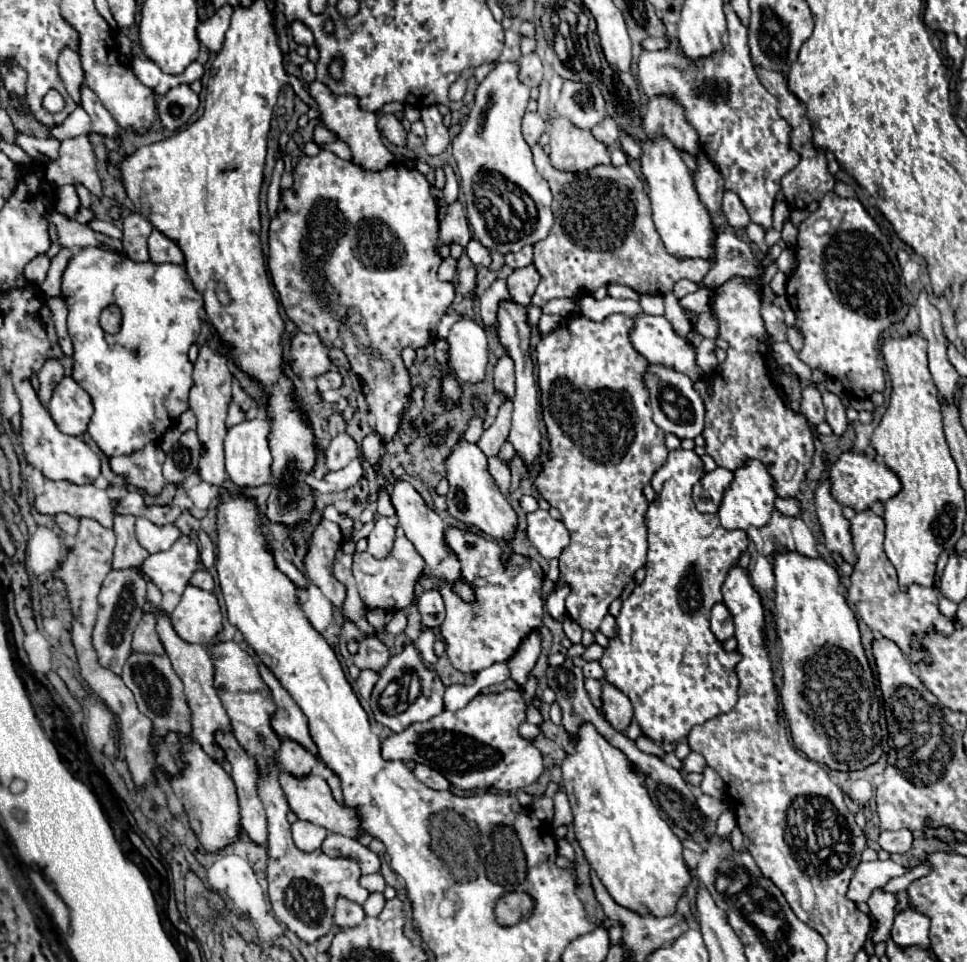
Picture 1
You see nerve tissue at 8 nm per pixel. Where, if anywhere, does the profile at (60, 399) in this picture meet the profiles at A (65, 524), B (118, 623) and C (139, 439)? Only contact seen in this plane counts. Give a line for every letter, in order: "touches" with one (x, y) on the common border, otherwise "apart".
A: apart
B: apart
C: touches (90, 400)

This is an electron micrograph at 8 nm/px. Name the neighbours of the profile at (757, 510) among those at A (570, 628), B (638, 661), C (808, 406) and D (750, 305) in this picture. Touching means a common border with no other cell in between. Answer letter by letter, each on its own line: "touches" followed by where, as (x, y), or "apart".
A: apart
B: touches (727, 528)
C: apart
D: touches (766, 470)

